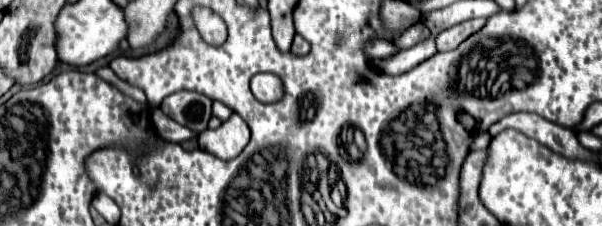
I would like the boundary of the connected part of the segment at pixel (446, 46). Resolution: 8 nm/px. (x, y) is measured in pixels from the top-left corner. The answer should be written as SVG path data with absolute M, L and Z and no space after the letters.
M469 19L463 21L451 29L445 29L437 35L437 51L453 51L457 49L457 45L461 45L467 37L471 37L473 33L477 33L487 19Z

